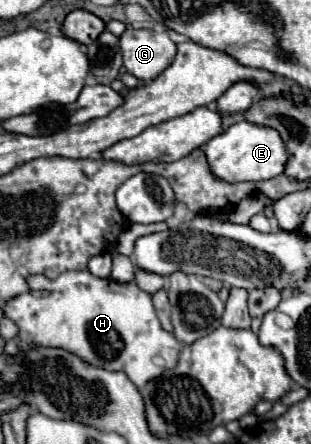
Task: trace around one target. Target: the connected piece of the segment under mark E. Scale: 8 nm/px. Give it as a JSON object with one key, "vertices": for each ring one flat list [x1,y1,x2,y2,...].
{"vertices":[[240,121,228,127,222,135,212,137,204,147,204,155,212,175,226,183,274,179,284,171,284,165,288,161,280,135,268,127,260,127,248,121]]}

